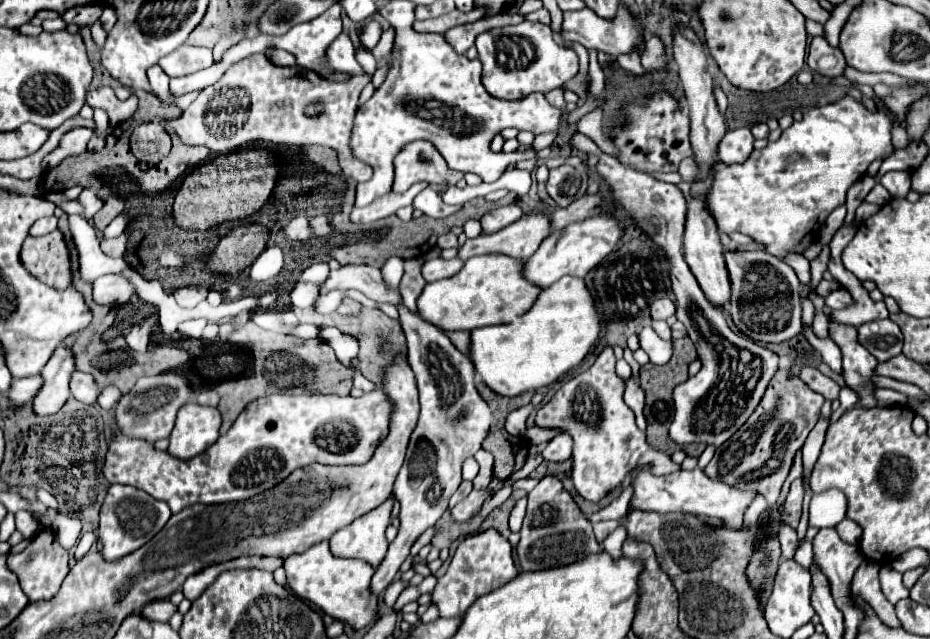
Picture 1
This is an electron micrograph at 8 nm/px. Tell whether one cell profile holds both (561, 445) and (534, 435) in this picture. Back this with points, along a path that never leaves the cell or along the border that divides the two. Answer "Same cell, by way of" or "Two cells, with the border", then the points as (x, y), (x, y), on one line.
Two cells, with the border (543, 446), (547, 443), (547, 441), (553, 439), (553, 437), (557, 437), (557, 435), (563, 434)

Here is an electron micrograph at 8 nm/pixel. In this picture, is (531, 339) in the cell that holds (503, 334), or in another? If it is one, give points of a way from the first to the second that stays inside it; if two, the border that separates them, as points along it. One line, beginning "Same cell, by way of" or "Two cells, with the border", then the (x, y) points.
Same cell, by way of (517, 336)

